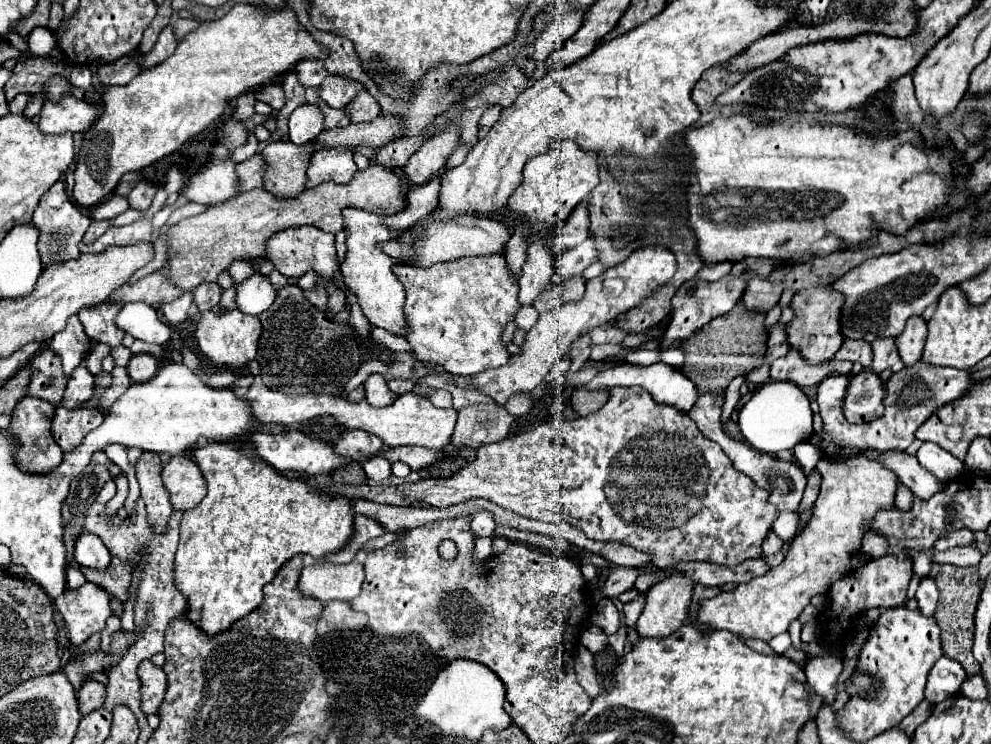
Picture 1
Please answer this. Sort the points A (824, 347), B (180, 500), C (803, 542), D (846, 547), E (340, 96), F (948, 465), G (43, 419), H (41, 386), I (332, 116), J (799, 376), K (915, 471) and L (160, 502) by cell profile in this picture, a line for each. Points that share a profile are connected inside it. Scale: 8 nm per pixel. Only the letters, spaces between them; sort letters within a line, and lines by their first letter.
A
B
C D
E
F
G
H
I
J
K
L

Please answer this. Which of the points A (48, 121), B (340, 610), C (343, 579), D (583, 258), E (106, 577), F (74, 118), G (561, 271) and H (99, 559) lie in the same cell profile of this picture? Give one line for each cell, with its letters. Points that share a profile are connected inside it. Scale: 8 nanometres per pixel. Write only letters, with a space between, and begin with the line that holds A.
A F
B
C
D G
E
H

